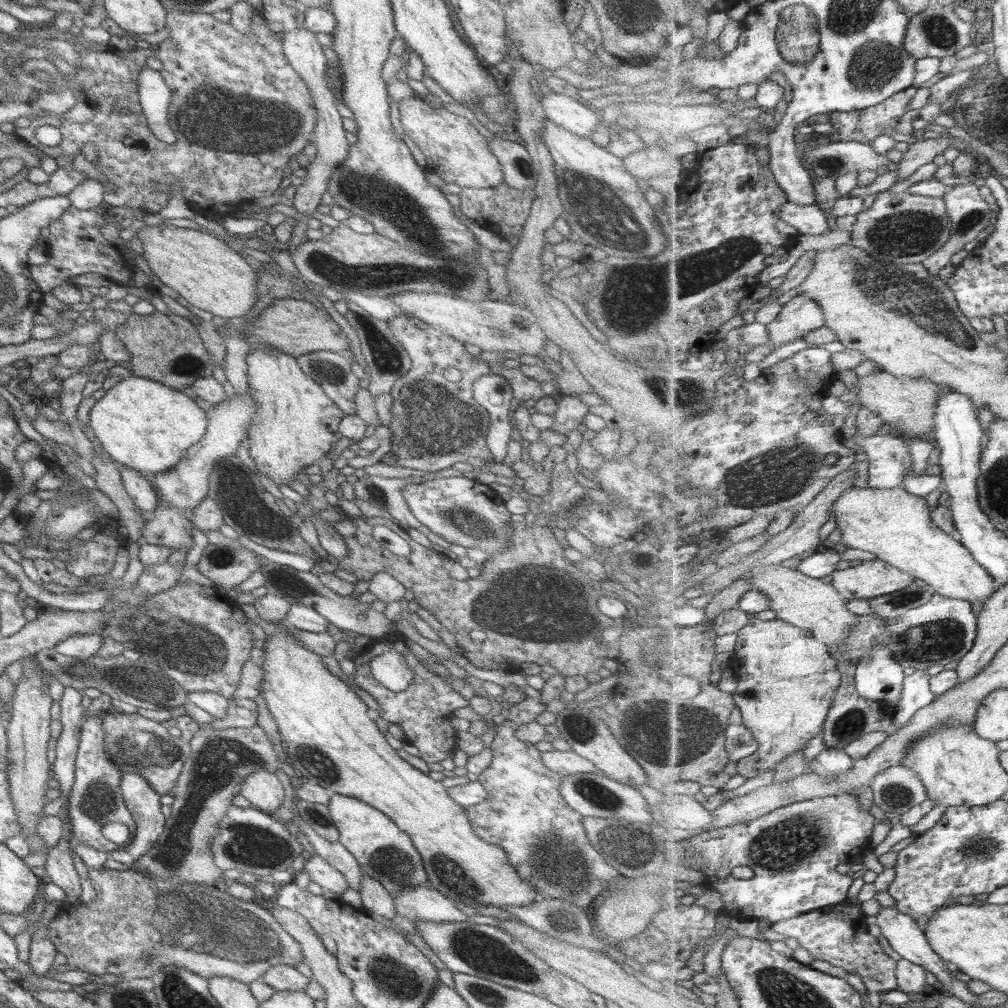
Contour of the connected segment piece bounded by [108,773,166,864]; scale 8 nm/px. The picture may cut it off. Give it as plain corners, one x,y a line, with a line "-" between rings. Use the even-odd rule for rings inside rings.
122,774
119,790
127,810
131,813
135,831
131,834
130,841
125,846
119,846
115,851
110,851
108,858
121,862
121,864
133,864
160,837
166,817
159,811
159,806
161,806
159,803
160,796
148,785
148,782
140,774

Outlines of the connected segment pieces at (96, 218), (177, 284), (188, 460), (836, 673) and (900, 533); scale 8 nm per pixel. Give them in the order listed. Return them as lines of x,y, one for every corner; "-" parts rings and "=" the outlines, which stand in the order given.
69,205
57,220
46,226
49,234
43,248
48,260
40,266
28,266
31,280
41,292
50,291
68,277
87,272
101,274
113,283
131,284
129,278
133,273
132,267
121,256
119,249
110,245
99,231
107,223
101,213
97,208
79,210
=
167,225
143,226
133,230
133,237
141,240
141,256
153,274
189,306
225,320
249,317
249,310
259,298
255,274
239,253
221,239
205,231
=
249,388
242,395
232,395
230,399
223,398
208,409
206,413
206,429
200,442
193,444
182,458
175,464
169,472
158,473
153,478
153,488
155,493
155,508
163,506
173,506
175,510
192,510
207,495
207,478
211,473
211,467
225,459
234,456
239,448
241,440
248,436
248,424
250,418
256,412
256,404
250,395
=
755,613
738,633
733,650
735,664
739,666
740,683
734,694
740,709
743,724
750,728
760,747
749,757
737,762
737,773
745,778
759,776
761,770
776,770
776,766
793,753
803,750
810,740
824,732
823,726
833,704
835,688
842,683
839,661
832,655
830,647
818,641
811,631
799,628
786,620
775,618
761,620
=
901,486
884,490
851,488
833,504
831,512
843,544
877,555
878,559
924,580
933,592
945,598
985,604
997,593
994,576
959,538
937,526
925,499

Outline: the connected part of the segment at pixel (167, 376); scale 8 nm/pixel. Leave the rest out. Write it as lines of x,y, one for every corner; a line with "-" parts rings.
153,311
148,315
127,313
125,322
114,328
115,336
130,354
127,360
132,371
129,374
146,378
169,388
181,391
198,378
211,375
208,359
194,325
174,313

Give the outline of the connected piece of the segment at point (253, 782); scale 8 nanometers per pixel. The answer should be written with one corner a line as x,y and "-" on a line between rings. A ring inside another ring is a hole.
255,769
251,774
246,774
238,786
238,794
241,794
249,804
258,811
270,815
276,812
283,800
283,787
277,779
275,773
266,771
265,769

